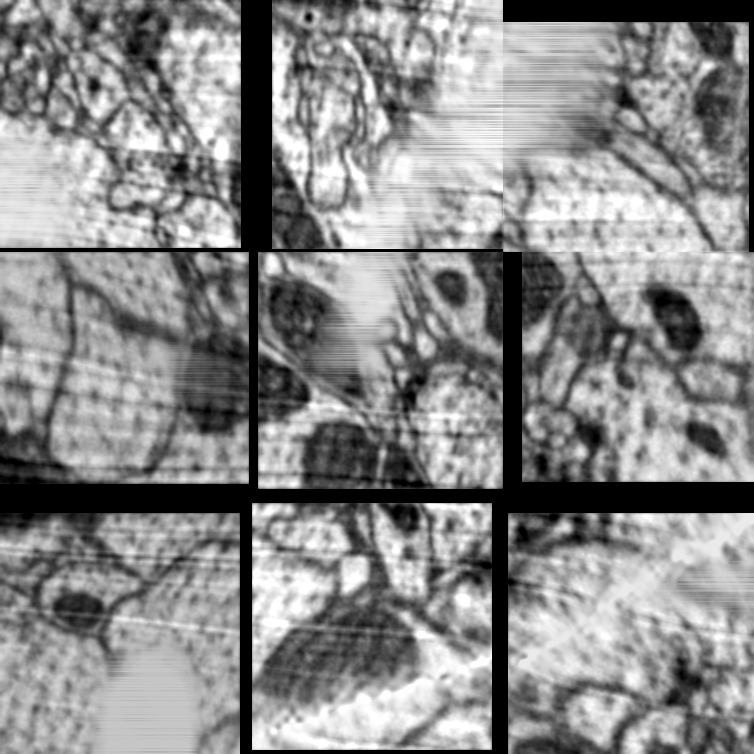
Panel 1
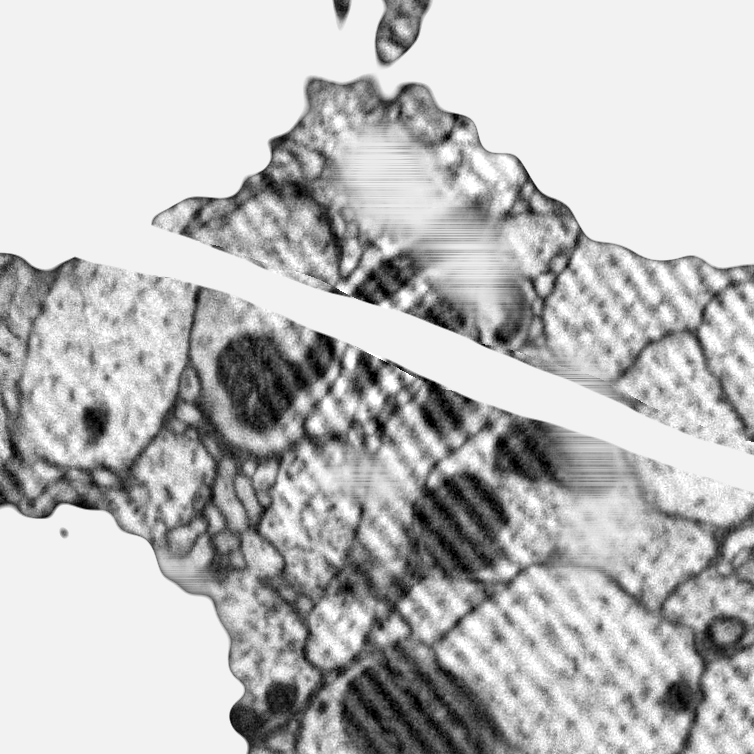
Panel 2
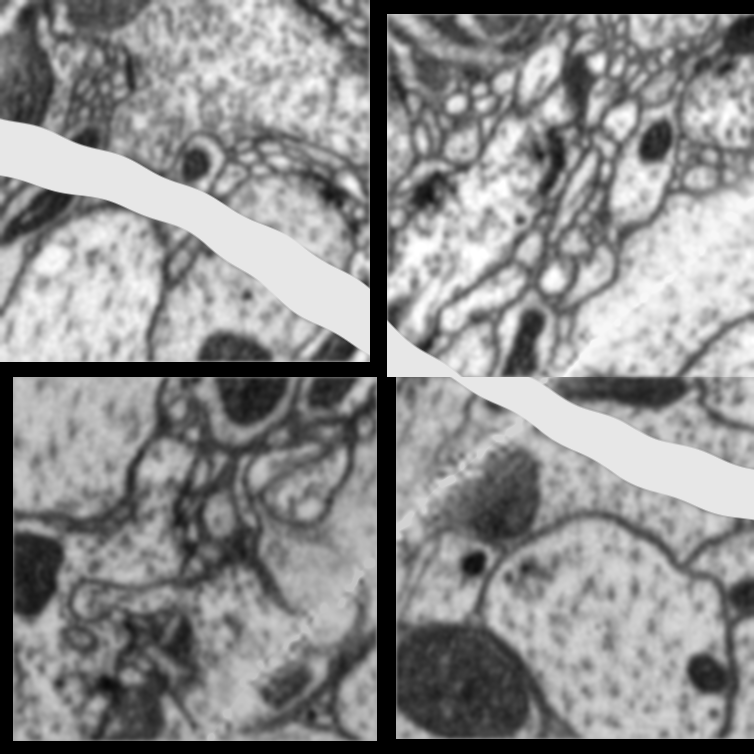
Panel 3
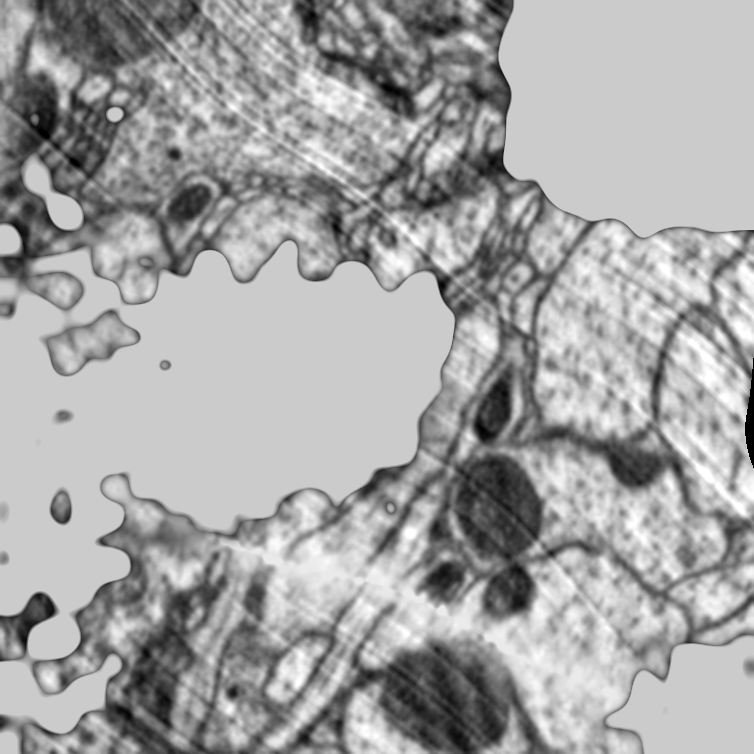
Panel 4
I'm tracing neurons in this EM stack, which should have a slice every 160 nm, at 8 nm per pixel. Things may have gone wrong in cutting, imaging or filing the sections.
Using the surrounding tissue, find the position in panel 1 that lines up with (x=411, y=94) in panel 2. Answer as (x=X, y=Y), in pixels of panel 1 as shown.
(x=344, y=90)

